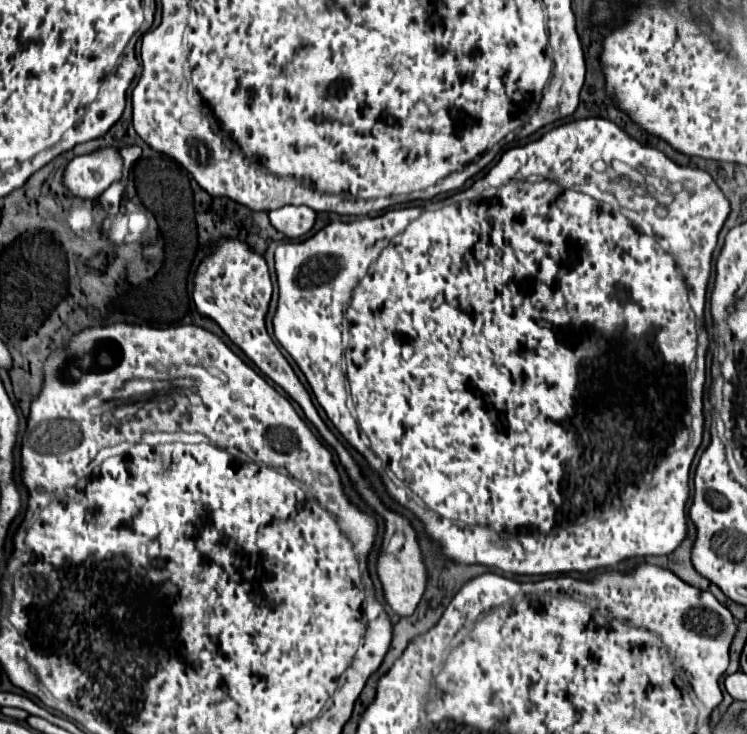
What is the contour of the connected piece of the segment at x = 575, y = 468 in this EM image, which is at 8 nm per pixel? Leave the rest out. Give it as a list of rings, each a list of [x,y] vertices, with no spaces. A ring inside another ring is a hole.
[[[574,120],[552,128],[542,138],[528,142],[526,146],[506,150],[488,174],[464,191],[456,191],[442,200],[427,201],[422,207],[390,210],[376,218],[366,216],[354,222],[334,220],[306,240],[280,244],[276,248],[280,298],[272,318],[274,335],[304,372],[318,404],[324,408],[336,430],[366,458],[390,498],[408,508],[424,524],[424,532],[432,540],[436,554],[444,554],[456,564],[482,564],[505,573],[530,576],[566,574],[574,570],[588,574],[598,568],[612,568],[634,556],[666,556],[674,552],[688,534],[688,476],[694,454],[702,442],[705,421],[702,394],[706,382],[704,360],[708,350],[708,332],[704,330],[706,288],[712,272],[712,254],[718,244],[718,232],[722,230],[728,214],[730,202],[708,172],[672,162],[658,148],[630,138],[612,120]],[[610,176],[622,176],[624,180],[636,182],[636,186],[646,192],[654,204],[658,204],[656,212],[664,218],[658,218],[656,224],[649,224],[636,210],[622,206],[614,192],[604,190],[604,180]],[[494,178],[502,180],[498,182],[500,186],[490,186]],[[494,228],[502,230],[502,244],[498,234],[494,234]],[[674,260],[686,278],[678,272]],[[694,358],[696,374],[692,378],[690,366]]]

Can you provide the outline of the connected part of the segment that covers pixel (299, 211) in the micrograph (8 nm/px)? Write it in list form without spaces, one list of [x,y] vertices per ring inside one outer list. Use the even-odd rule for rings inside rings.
[[[282,206],[270,210],[268,216],[272,226],[286,238],[300,238],[314,226],[316,212],[308,206]]]

